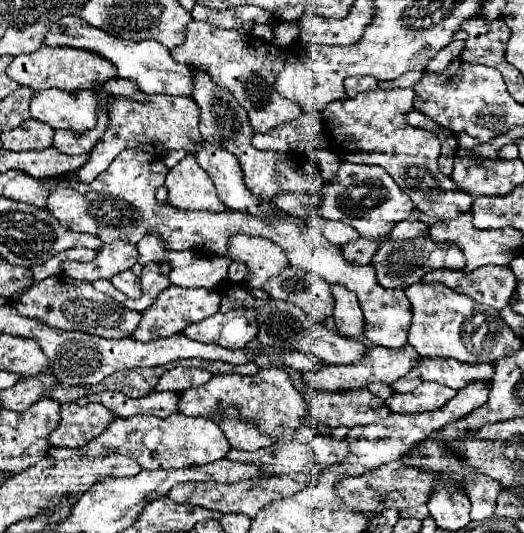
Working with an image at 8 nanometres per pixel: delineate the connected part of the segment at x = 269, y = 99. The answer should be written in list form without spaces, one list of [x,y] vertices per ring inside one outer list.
[[[191,20],[187,26],[185,42],[173,48],[171,56],[191,68],[205,70],[211,80],[217,82],[217,86],[229,90],[239,106],[247,110],[249,122],[255,132],[267,132],[279,124],[291,122],[301,114],[299,104],[289,102],[275,90],[275,78],[283,68],[285,50],[277,48],[271,42],[263,42],[239,30],[223,30],[209,22]]]

